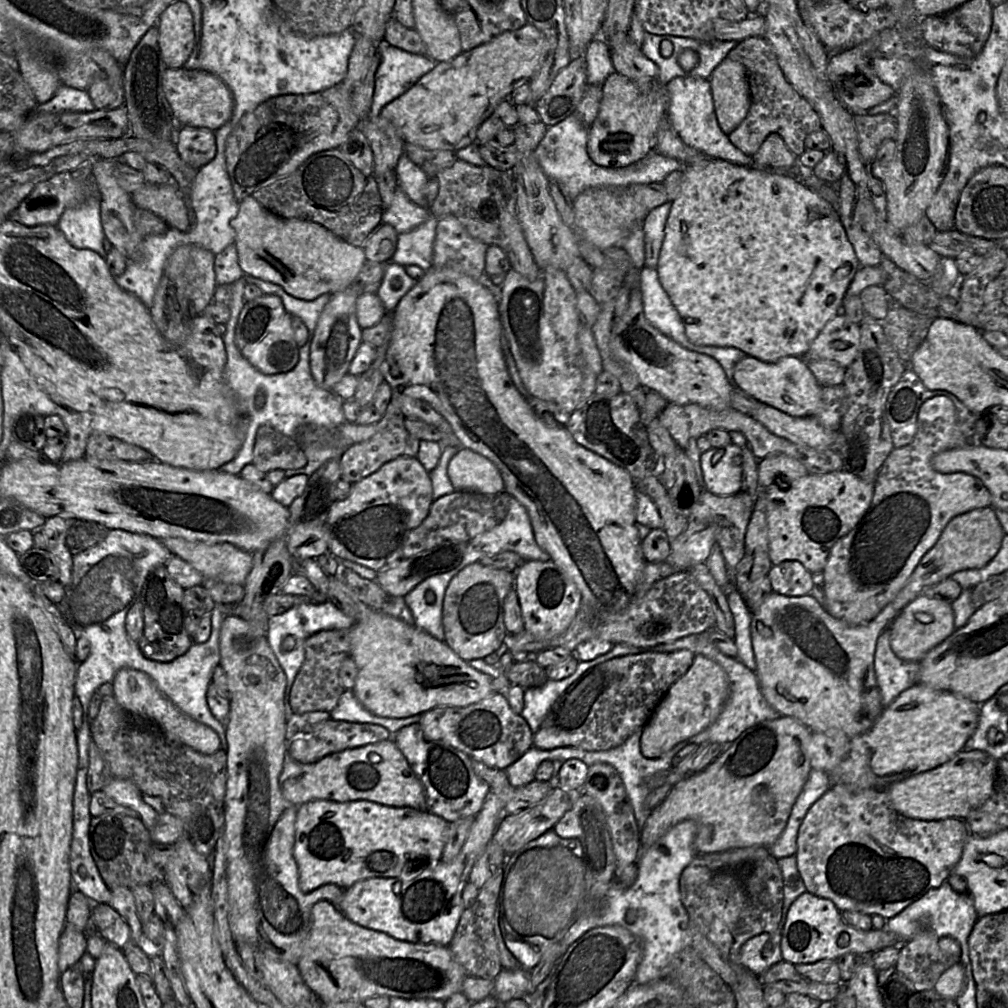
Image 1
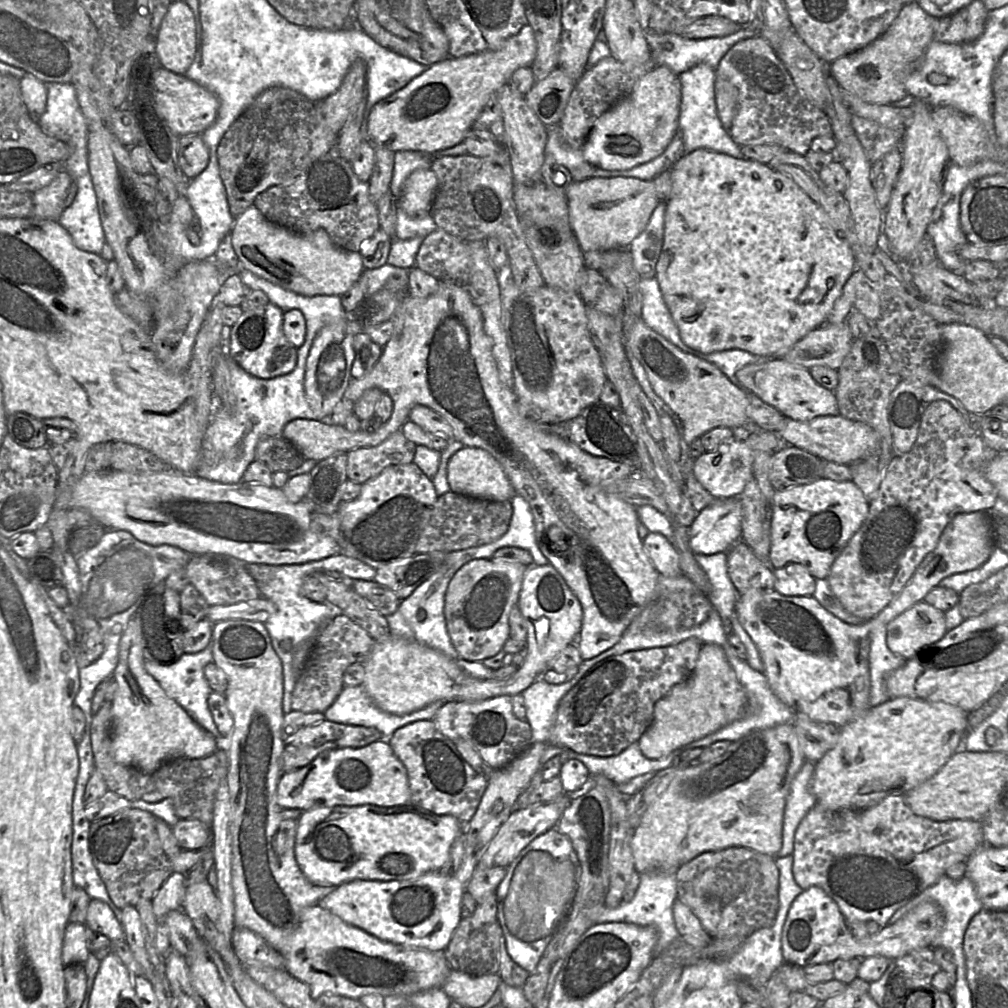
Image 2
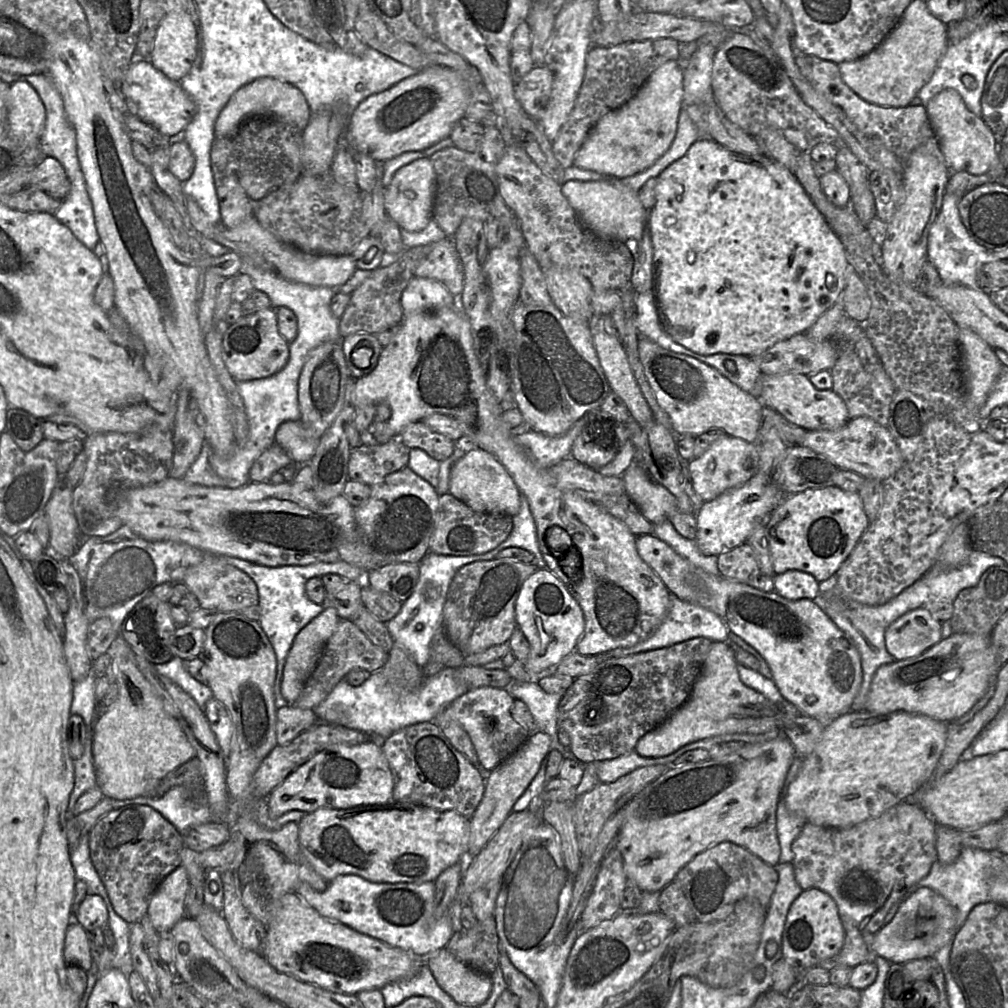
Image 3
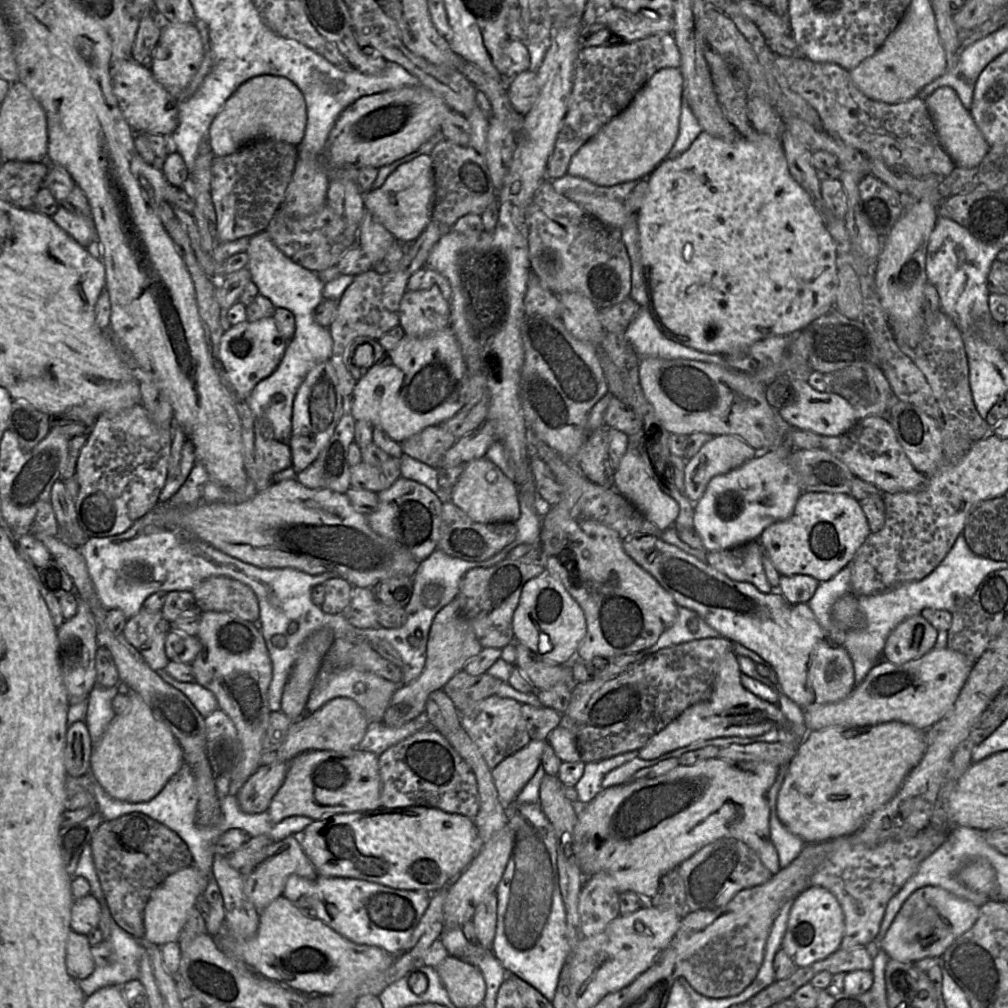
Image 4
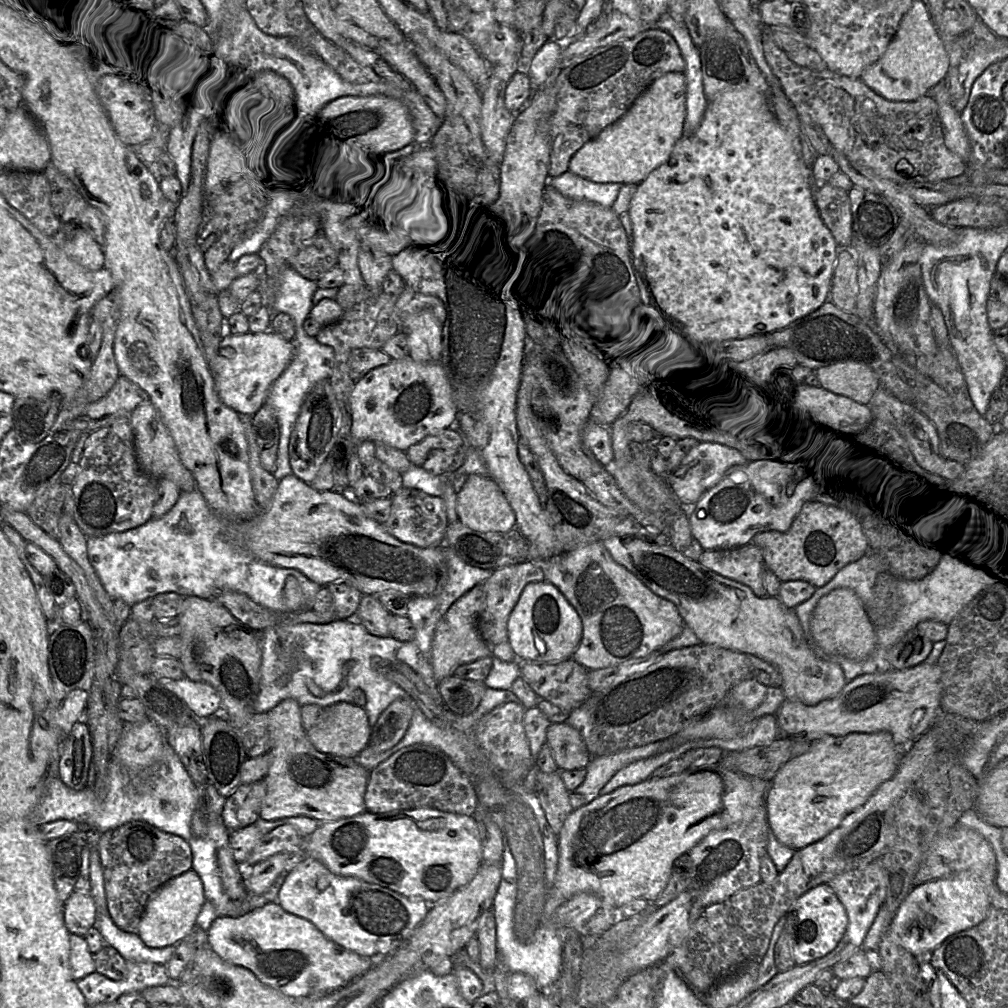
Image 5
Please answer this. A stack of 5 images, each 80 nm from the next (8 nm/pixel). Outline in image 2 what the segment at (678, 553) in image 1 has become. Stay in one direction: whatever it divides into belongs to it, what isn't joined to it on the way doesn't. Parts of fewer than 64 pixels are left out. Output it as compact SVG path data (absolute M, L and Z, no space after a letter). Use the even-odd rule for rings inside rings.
M739 497L717 499L697 512L688 528L694 554L728 552L742 536L742 506Z

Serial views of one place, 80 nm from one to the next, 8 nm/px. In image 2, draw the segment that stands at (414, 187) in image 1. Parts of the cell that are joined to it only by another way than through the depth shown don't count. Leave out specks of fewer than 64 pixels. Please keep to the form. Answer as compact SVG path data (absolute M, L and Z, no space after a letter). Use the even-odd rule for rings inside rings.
M402 150L395 153L393 176L389 191L396 197L402 194L403 186L412 172L430 169L432 157L424 152Z

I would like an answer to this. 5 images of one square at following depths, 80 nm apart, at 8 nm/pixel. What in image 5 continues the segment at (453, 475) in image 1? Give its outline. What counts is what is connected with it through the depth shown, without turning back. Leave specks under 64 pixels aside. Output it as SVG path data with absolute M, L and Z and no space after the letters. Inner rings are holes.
M486 474L467 476L456 493L458 519L479 532L505 532L516 527L514 511L497 483Z

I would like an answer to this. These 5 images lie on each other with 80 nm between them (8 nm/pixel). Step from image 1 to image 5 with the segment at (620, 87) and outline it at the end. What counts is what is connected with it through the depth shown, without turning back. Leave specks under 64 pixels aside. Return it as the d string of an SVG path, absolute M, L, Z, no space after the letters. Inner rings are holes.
M669 72L654 80L617 120L606 126L583 145L571 158L568 172L583 183L595 185L639 185L669 157L674 145L683 137L686 114L686 79L683 73Z

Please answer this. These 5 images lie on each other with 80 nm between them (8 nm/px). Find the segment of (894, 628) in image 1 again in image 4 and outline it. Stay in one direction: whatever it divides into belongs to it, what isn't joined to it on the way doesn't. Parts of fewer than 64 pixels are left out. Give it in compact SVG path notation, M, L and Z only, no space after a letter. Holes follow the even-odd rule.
M922 614L909 617L889 634L883 658L895 665L919 659L934 648L938 632Z

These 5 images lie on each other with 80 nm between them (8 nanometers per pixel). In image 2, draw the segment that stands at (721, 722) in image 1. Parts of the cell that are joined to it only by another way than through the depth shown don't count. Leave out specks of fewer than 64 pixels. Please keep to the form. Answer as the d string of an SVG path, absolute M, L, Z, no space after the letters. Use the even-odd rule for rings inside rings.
M731 650L731 653L726 654L726 658L736 673L738 681L743 686L748 697L748 710L746 714L725 726L724 728L709 734L694 742L690 742L690 749L709 747L717 741L735 742L754 730L768 729L777 727L789 722L792 722L796 717L796 711L783 703L772 691L768 683L767 677L763 672L758 672L753 669L745 660L739 659Z

